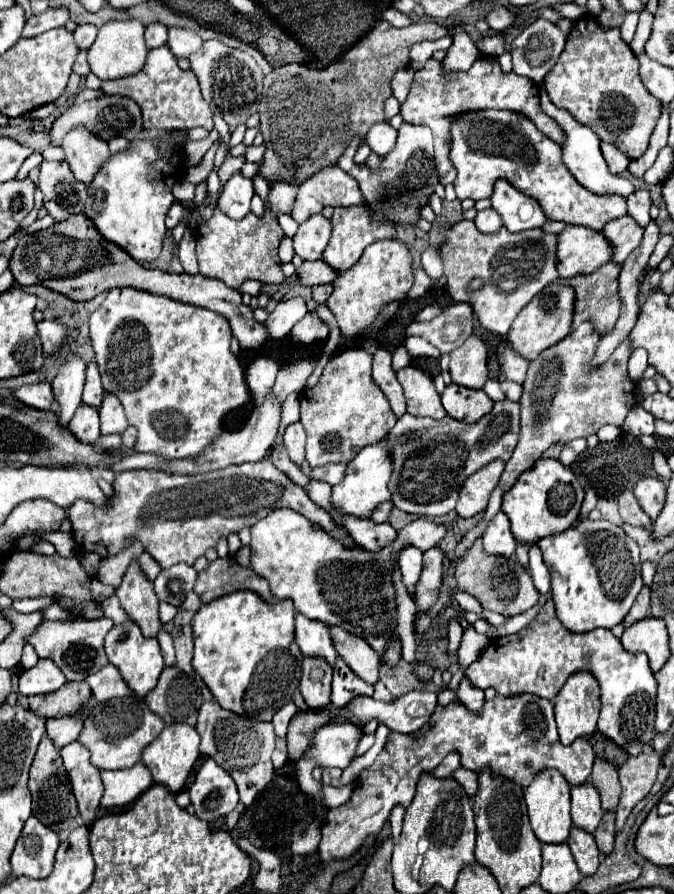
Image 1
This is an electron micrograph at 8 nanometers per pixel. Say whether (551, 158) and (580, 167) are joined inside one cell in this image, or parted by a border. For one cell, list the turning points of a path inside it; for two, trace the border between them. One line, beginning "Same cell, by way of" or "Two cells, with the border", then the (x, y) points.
Two cells, with the border (560, 144), (562, 162), (583, 187), (593, 191), (593, 193), (617, 194), (622, 195), (622, 198), (626, 198)

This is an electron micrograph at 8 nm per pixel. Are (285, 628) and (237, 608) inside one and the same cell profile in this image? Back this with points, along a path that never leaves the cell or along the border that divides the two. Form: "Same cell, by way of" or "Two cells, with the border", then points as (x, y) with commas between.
Same cell, by way of (285, 622), (246, 626)

